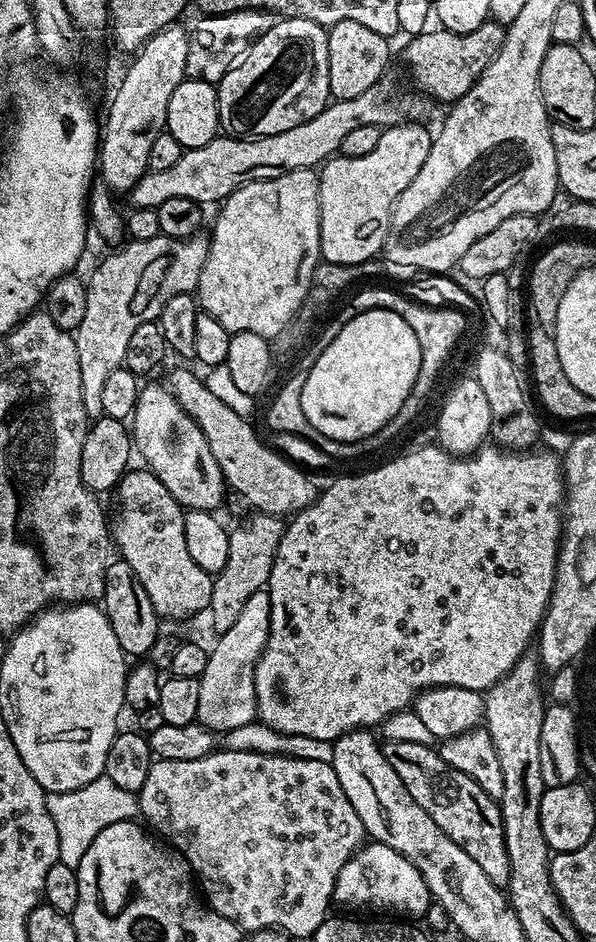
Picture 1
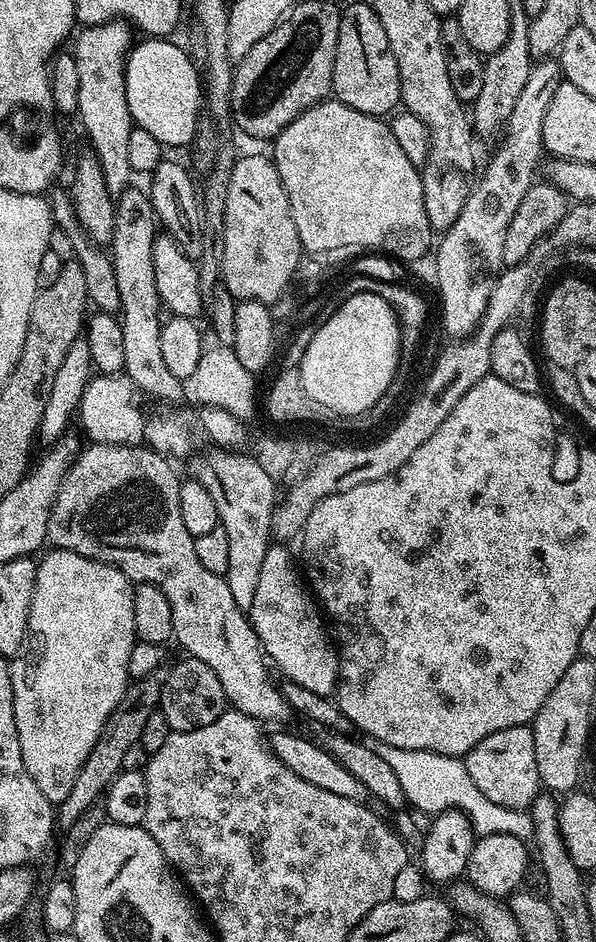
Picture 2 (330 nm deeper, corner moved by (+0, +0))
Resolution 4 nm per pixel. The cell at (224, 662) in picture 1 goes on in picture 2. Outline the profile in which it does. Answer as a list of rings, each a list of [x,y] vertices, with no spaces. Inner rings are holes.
[[[276,542],[266,550],[262,571],[258,573],[258,588],[254,590],[254,602],[246,609],[246,615],[258,634],[265,657],[274,668],[276,663],[284,680],[298,682],[298,686],[306,686],[306,690],[314,690],[319,696],[331,697],[336,691],[340,658],[330,639],[325,617],[306,587],[297,561],[295,564],[284,548],[287,547],[283,543]]]

